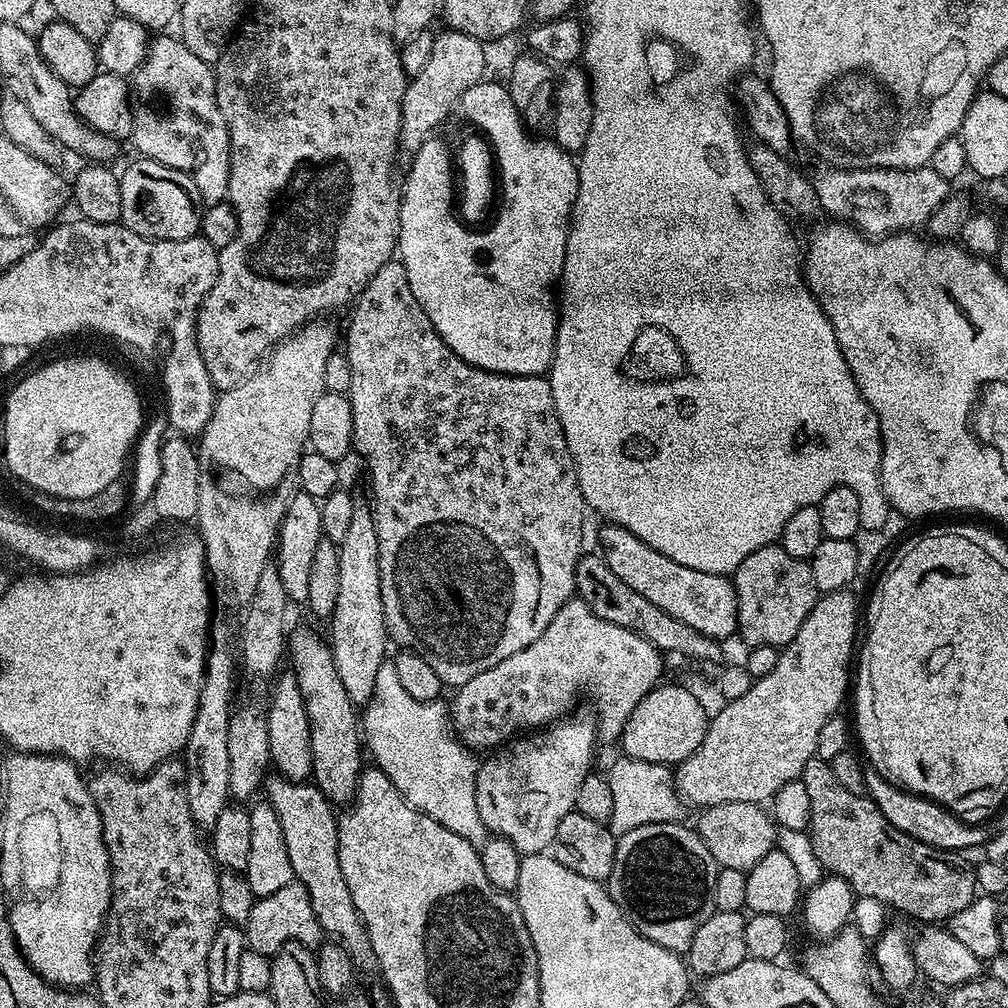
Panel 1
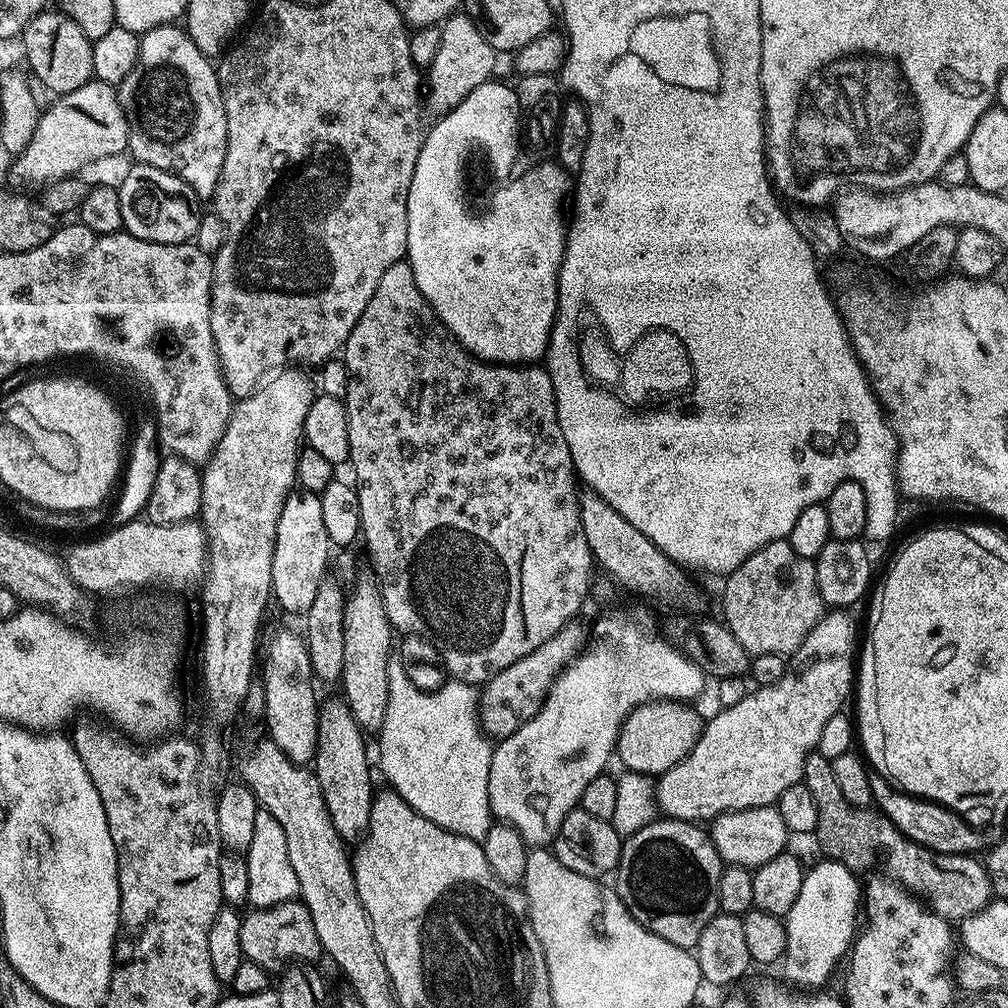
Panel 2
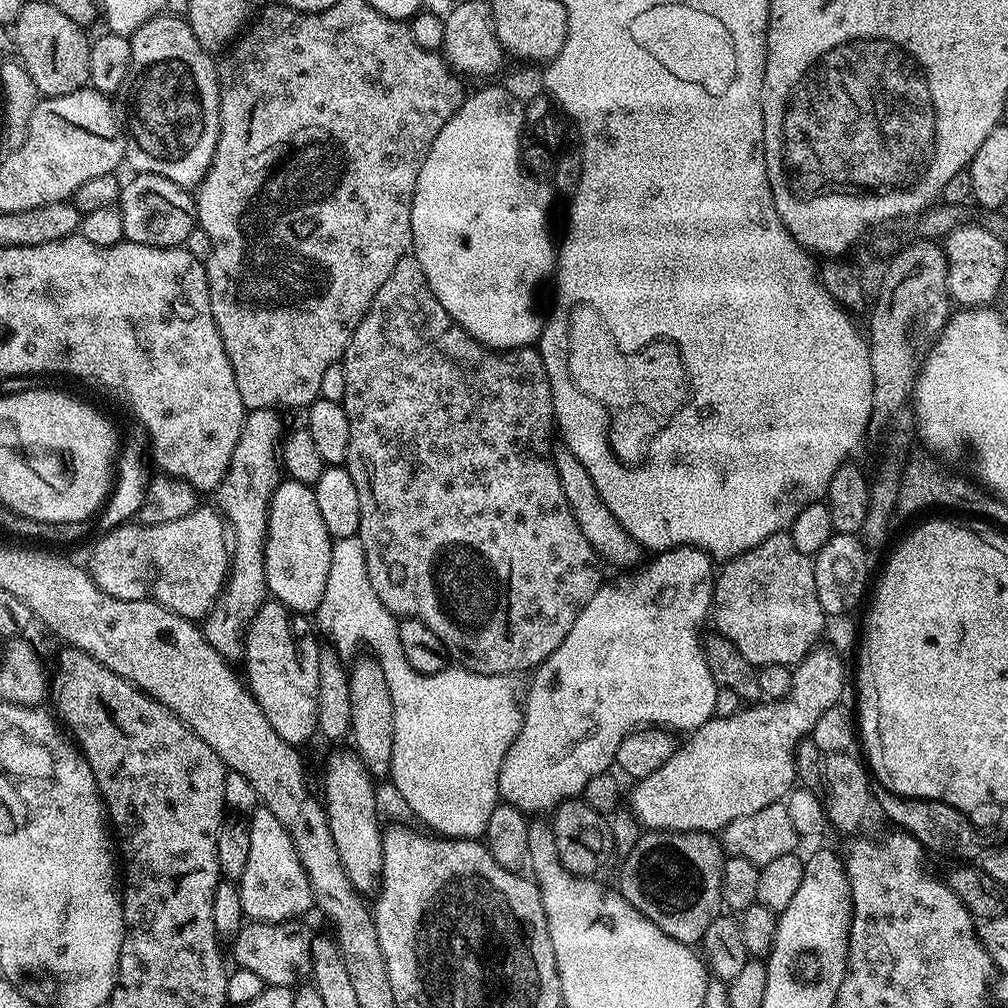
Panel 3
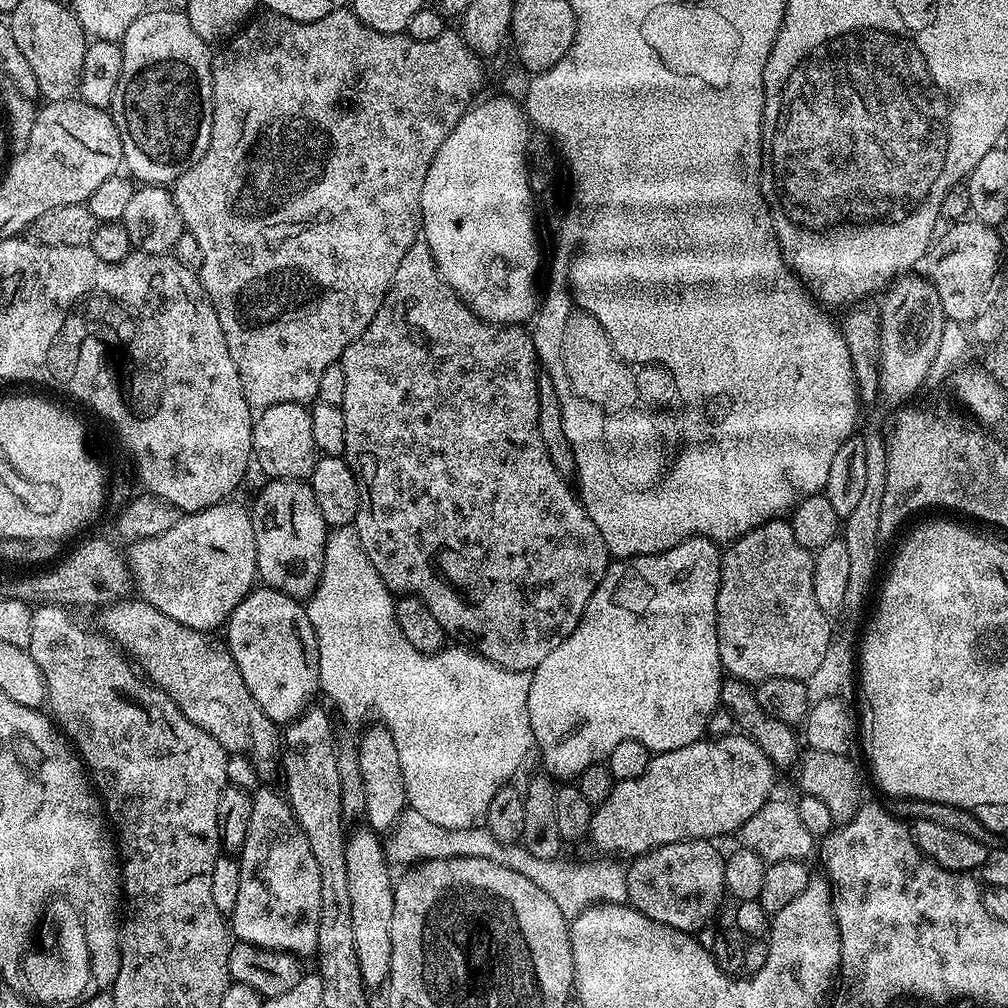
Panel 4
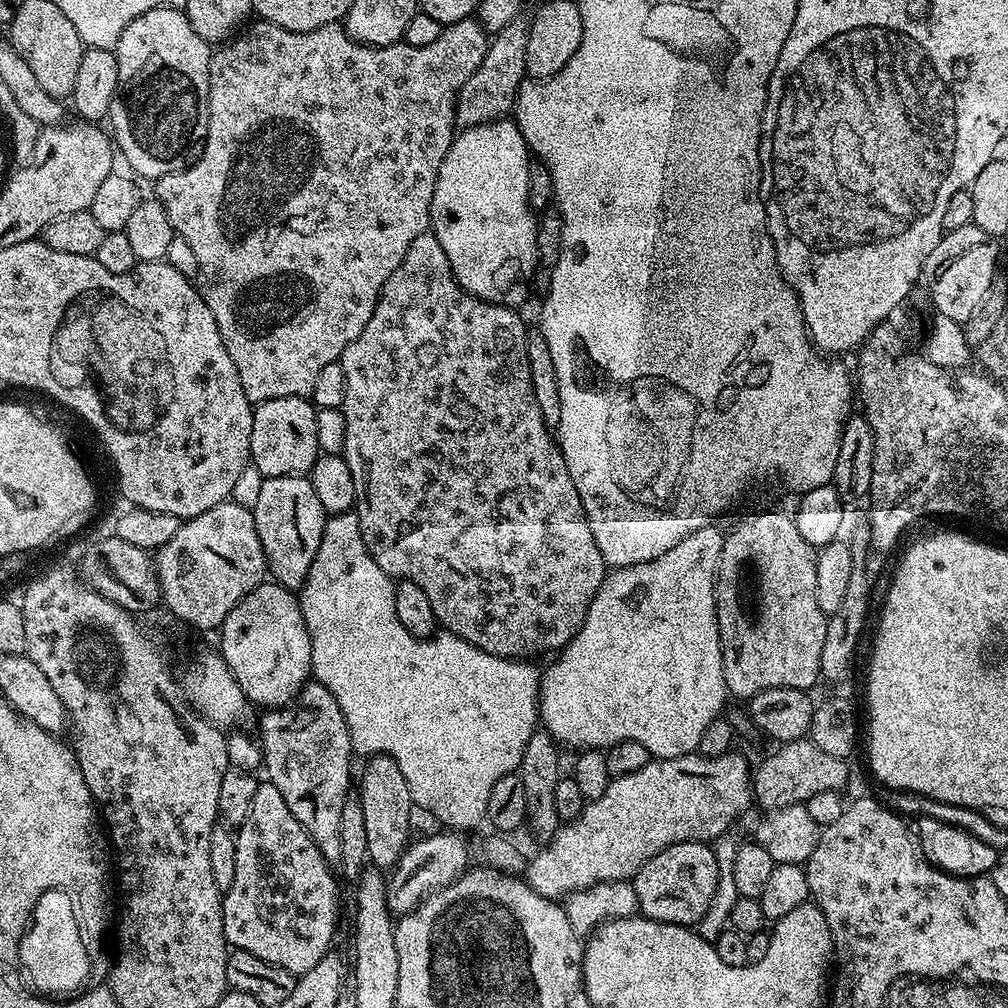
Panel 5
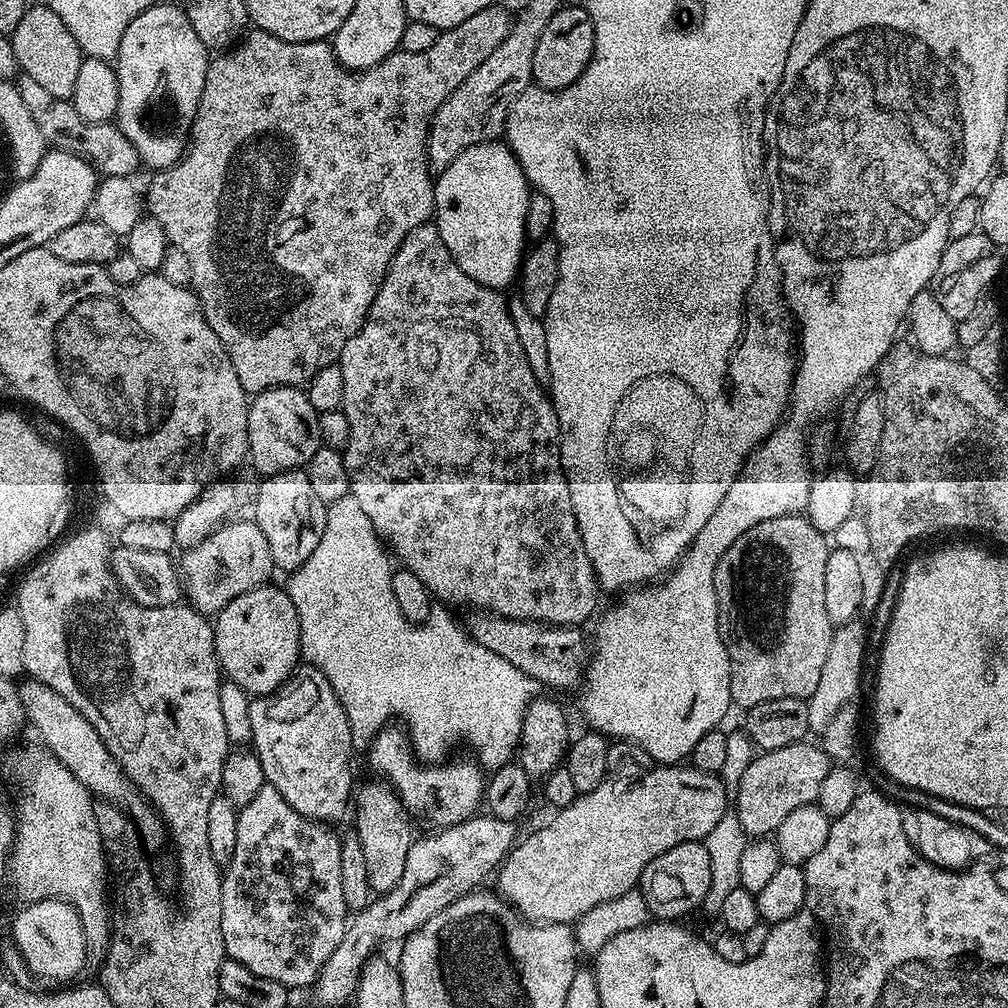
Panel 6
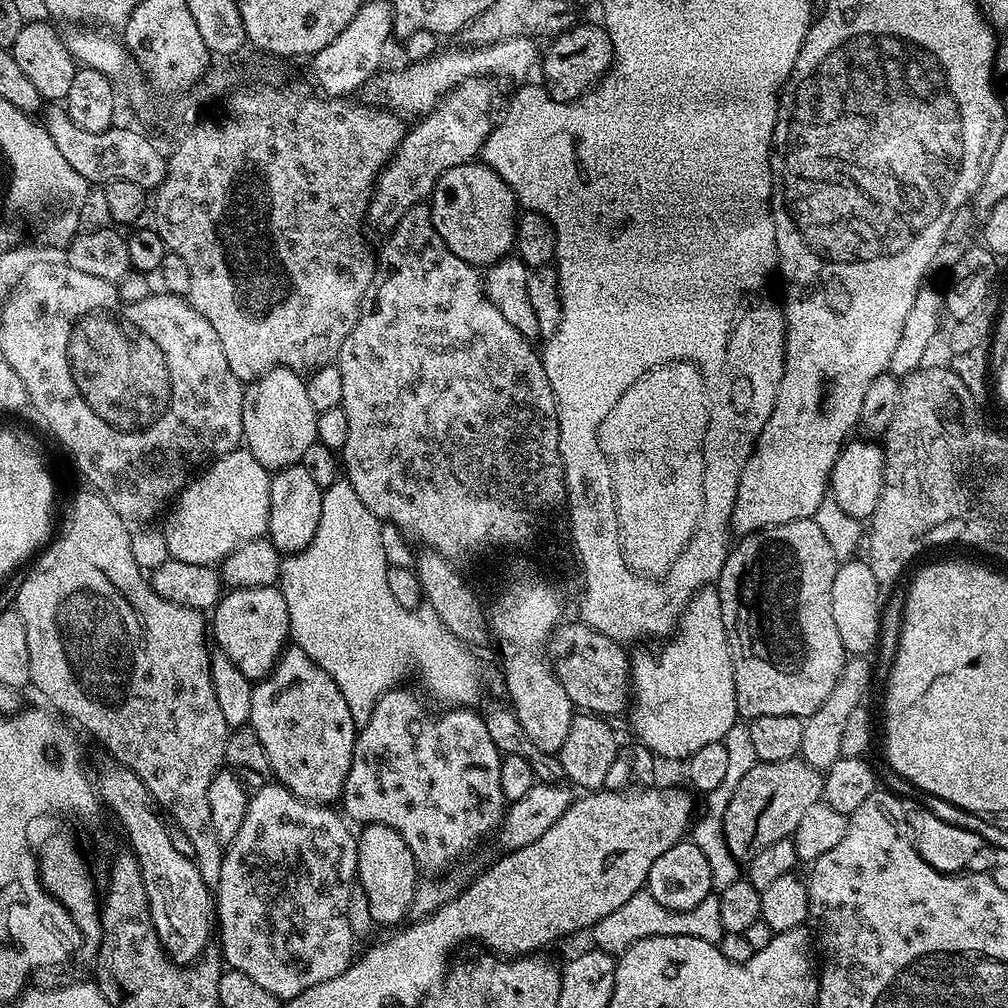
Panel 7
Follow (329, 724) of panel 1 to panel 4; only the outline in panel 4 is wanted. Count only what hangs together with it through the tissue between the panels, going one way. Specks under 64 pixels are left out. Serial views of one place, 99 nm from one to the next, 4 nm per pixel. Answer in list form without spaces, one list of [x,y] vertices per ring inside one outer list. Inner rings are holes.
[[[361,826],[356,833],[349,835],[346,839],[346,878],[350,881],[350,922],[354,925],[354,950],[358,954],[358,966],[360,973],[364,979],[365,985],[372,986],[372,984],[383,985],[388,978],[388,972],[391,970],[390,966],[390,918],[394,918],[394,876],[391,876],[390,865],[388,858],[384,854],[384,846],[381,837],[373,832],[367,826]]]

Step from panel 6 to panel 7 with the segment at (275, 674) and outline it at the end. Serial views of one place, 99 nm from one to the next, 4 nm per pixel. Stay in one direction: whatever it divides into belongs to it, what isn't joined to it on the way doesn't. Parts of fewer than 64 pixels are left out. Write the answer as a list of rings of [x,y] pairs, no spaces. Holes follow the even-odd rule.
[[[276,586],[225,591],[211,613],[210,632],[215,647],[228,655],[230,662],[234,662],[248,680],[259,682],[270,675],[290,640],[290,614],[286,610],[286,598]]]

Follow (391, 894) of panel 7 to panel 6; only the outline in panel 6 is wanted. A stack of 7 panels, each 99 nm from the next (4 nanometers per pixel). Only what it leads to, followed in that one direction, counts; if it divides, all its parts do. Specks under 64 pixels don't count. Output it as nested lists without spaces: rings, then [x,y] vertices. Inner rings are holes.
[[[387,782],[380,784],[364,784],[355,789],[354,812],[356,808],[356,825],[354,831],[362,842],[362,851],[366,857],[366,870],[370,874],[370,886],[373,893],[383,894],[394,890],[402,878],[402,870],[406,867],[406,854],[410,854],[410,846],[414,839],[412,833],[413,817],[400,800],[396,789]]]

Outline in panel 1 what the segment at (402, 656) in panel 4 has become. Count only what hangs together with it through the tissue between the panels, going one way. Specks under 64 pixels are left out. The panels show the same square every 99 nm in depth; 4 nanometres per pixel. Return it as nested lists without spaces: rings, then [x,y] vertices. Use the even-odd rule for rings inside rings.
[[[385,659],[378,670],[374,694],[362,712],[362,736],[367,751],[369,748],[376,759],[373,760],[375,767],[381,768],[386,778],[398,786],[410,806],[434,818],[434,822],[446,826],[458,838],[466,838],[470,846],[479,850],[489,840],[490,833],[478,814],[478,760],[450,734],[450,712],[442,705],[440,700],[418,702],[418,698],[410,698],[398,679],[395,659]]]

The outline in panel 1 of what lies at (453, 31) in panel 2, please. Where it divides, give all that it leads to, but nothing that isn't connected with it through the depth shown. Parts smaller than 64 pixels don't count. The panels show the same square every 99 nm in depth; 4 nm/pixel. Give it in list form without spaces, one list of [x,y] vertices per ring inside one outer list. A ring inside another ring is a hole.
[[[444,30],[444,33],[436,36],[434,50],[430,50],[430,59],[426,62],[422,74],[411,77],[408,89],[404,92],[398,148],[403,155],[405,152],[405,157],[415,156],[429,136],[452,115],[466,90],[485,79],[484,48],[485,45],[470,34]]]

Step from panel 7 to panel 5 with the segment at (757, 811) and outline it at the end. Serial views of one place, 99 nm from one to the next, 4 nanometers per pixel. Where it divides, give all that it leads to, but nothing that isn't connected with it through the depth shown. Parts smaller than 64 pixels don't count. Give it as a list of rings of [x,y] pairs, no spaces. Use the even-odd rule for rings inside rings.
[[[804,737],[777,749],[777,752],[770,753],[754,768],[752,794],[755,803],[761,804],[761,809],[771,810],[791,804],[804,804],[814,798],[814,794],[843,789],[843,784],[848,780],[849,761],[834,758],[834,754],[826,754],[826,750],[819,749],[810,738]]]

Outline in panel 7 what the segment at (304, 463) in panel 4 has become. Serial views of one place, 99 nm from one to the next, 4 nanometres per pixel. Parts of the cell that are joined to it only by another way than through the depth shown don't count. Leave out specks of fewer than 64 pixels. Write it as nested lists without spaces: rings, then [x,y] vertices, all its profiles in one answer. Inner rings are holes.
[[[271,368],[245,387],[242,402],[243,443],[266,469],[297,467],[303,461],[306,450],[317,443],[317,415],[310,402],[310,394],[306,394],[305,377],[289,368]]]

